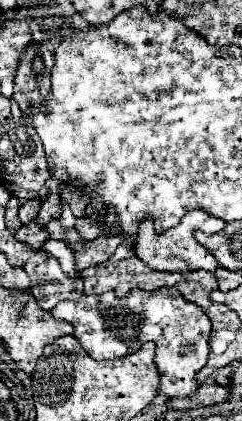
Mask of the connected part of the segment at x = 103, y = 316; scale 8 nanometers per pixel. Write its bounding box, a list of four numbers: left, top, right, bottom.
[51,289,211,397]

